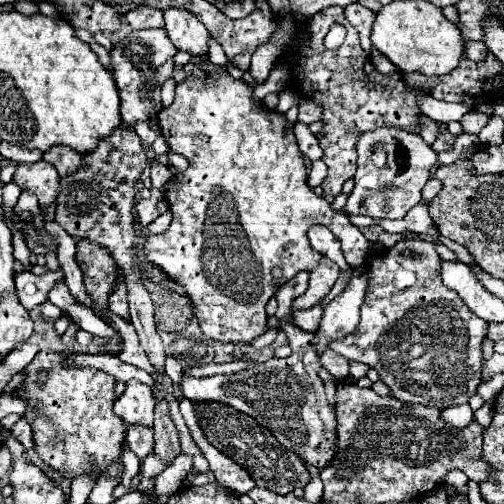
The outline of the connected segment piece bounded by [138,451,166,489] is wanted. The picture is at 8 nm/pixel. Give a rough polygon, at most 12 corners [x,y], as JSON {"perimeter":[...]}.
{"perimeter":[[152,451],[142,463],[138,489],[154,487],[152,477],[166,469],[166,461]]}

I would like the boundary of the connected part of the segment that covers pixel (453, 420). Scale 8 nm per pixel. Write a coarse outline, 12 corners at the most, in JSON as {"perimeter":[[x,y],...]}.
{"perimeter":[[454,405],[442,411],[442,419],[454,427],[474,421],[470,405]]}

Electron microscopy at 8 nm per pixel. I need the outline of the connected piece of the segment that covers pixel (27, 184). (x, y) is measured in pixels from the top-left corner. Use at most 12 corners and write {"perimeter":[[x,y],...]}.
{"perimeter":[[44,159],[18,163],[12,175],[38,197],[42,213],[56,201],[58,171]]}

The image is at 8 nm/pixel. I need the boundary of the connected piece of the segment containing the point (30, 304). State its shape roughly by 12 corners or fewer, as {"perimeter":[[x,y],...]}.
{"perimeter":[[16,273],[18,299],[24,309],[40,305],[64,273]]}

